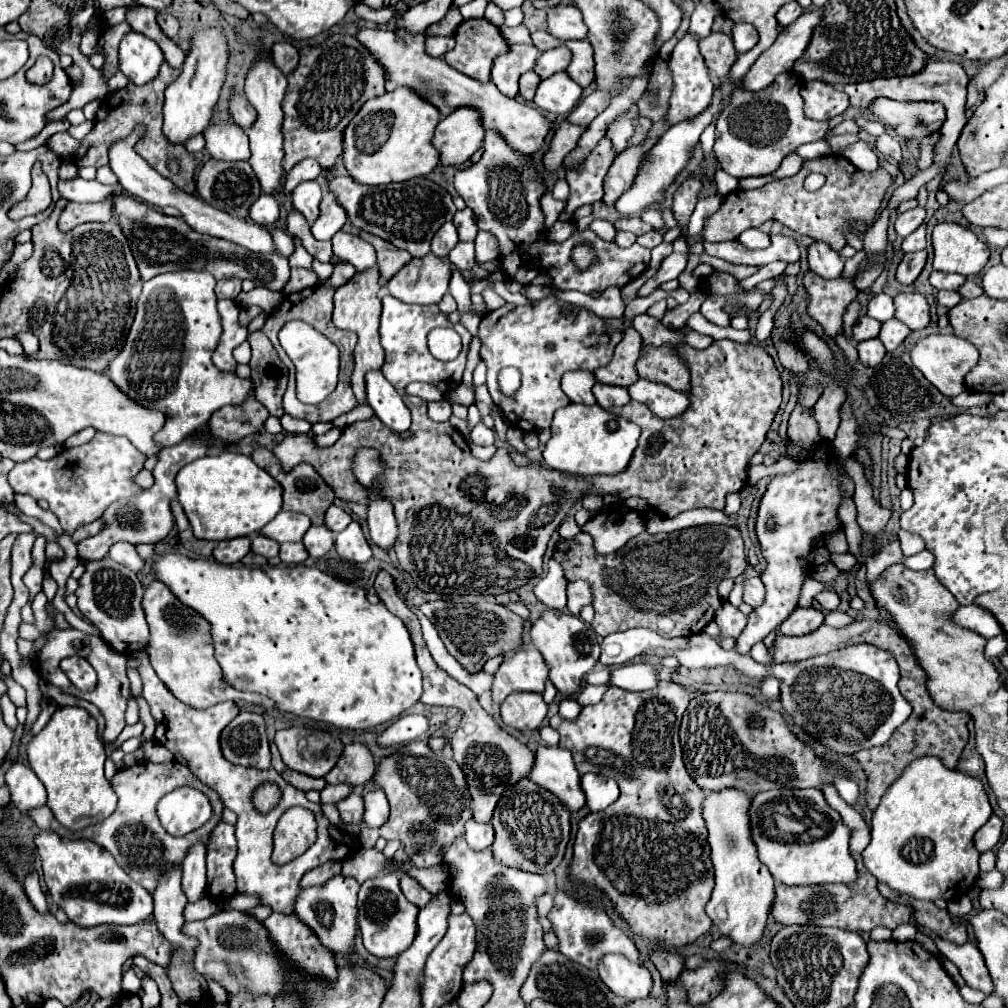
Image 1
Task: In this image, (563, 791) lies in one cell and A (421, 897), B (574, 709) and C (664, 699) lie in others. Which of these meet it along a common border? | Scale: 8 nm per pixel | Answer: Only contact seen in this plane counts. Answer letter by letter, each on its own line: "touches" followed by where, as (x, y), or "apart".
A: apart
B: apart
C: touches (571, 757)

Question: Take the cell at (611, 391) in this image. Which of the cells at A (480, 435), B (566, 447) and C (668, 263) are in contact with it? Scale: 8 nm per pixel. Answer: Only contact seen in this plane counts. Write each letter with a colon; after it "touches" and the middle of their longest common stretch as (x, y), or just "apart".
A: apart
B: touches (602, 407)
C: apart

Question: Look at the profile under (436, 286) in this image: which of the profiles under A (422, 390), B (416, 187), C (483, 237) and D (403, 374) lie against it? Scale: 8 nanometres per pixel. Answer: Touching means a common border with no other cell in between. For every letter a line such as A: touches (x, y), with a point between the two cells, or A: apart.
A: apart
B: touches (422, 255)
C: apart
D: touches (406, 303)

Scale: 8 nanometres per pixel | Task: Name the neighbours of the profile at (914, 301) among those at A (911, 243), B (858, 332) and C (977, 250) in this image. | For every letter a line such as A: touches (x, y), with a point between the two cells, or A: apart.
A: apart
B: apart
C: apart

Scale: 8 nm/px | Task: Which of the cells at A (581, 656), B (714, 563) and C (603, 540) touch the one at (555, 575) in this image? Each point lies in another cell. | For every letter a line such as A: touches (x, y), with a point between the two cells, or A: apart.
A: touches (556, 609)
B: touches (561, 568)
C: apart

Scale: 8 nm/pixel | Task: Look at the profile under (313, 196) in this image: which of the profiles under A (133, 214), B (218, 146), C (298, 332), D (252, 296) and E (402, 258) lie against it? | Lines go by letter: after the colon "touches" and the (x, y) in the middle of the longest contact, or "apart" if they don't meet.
A: apart
B: apart
C: apart
D: apart
E: apart

